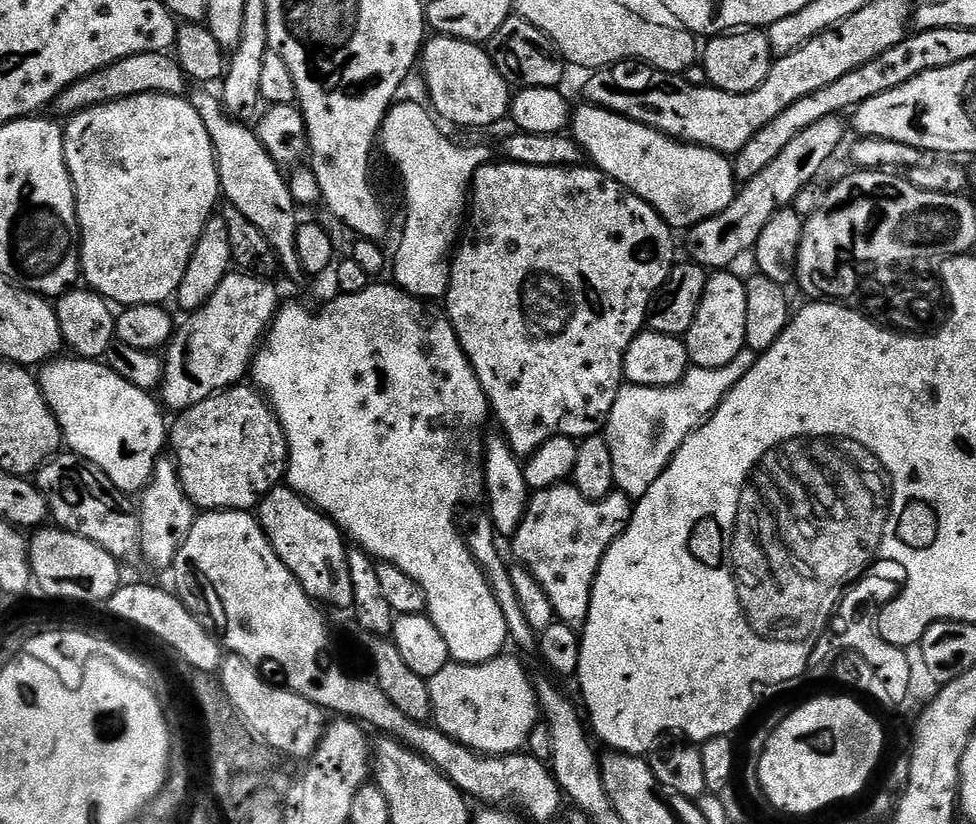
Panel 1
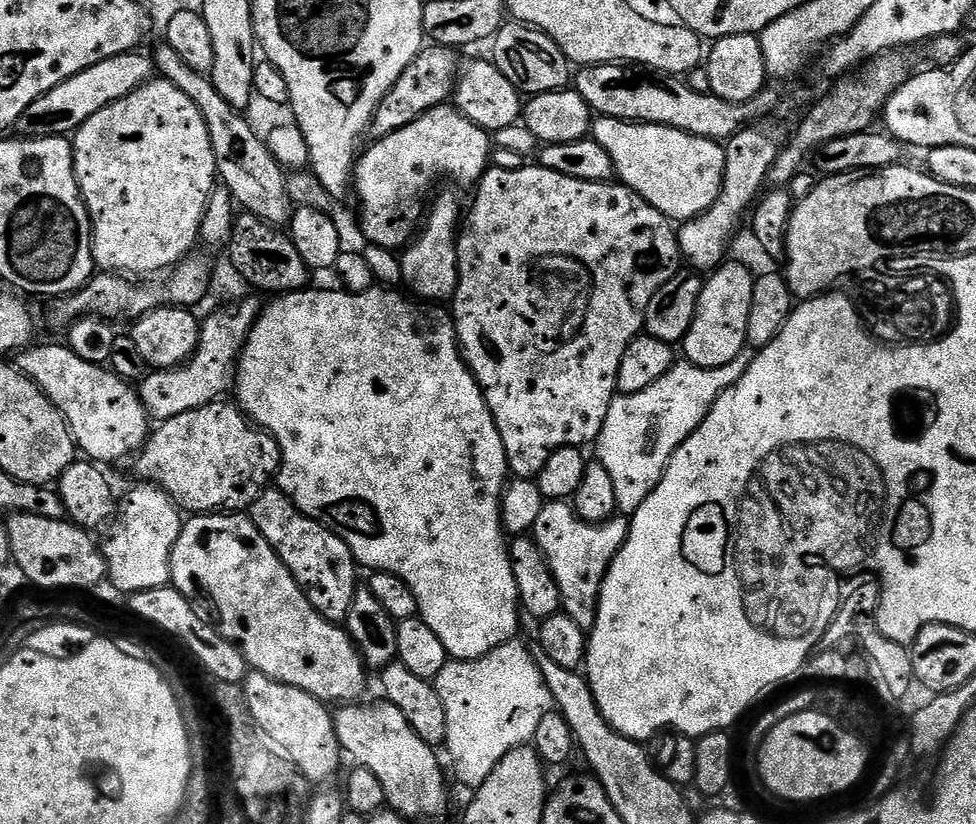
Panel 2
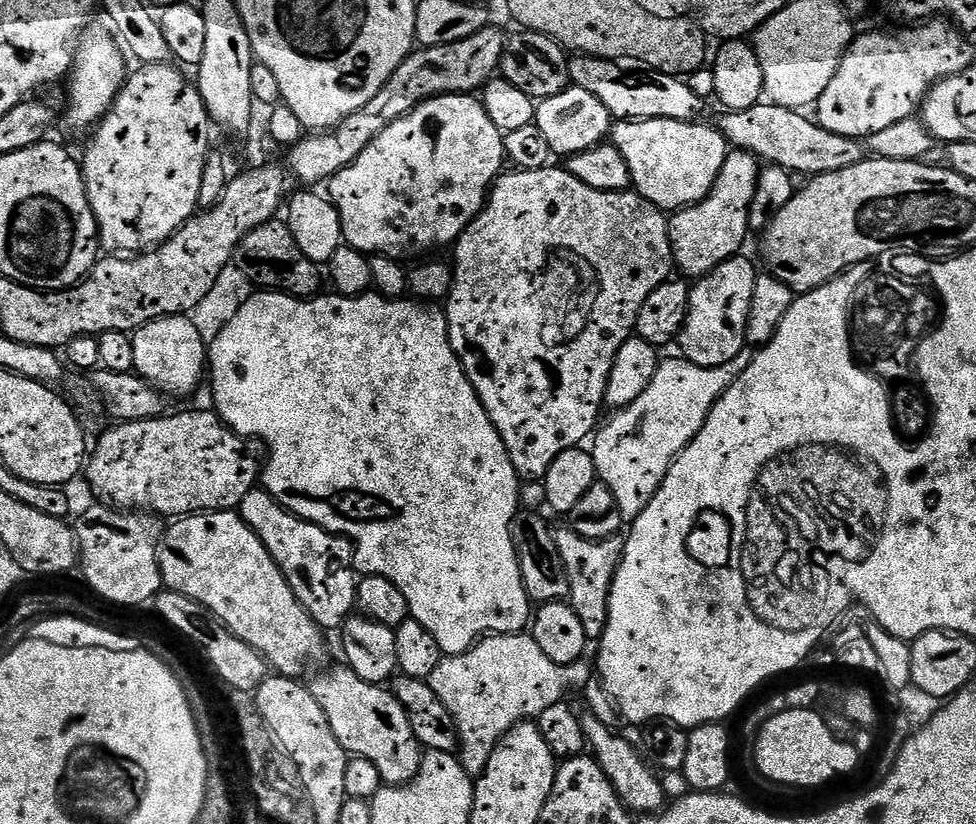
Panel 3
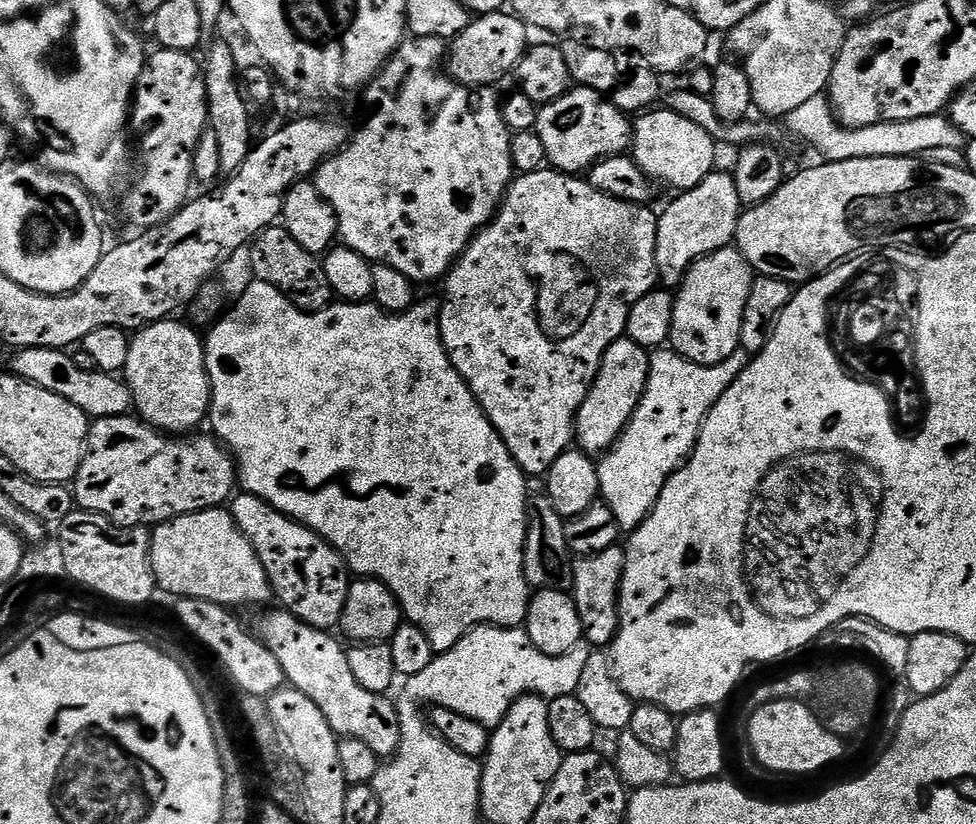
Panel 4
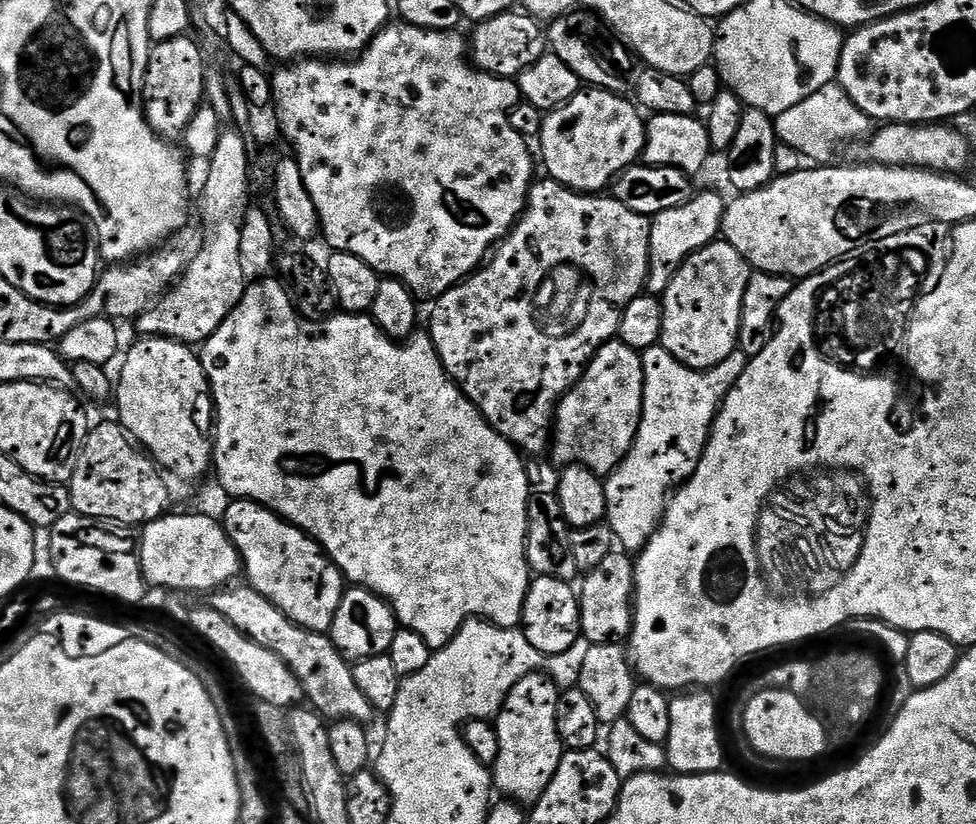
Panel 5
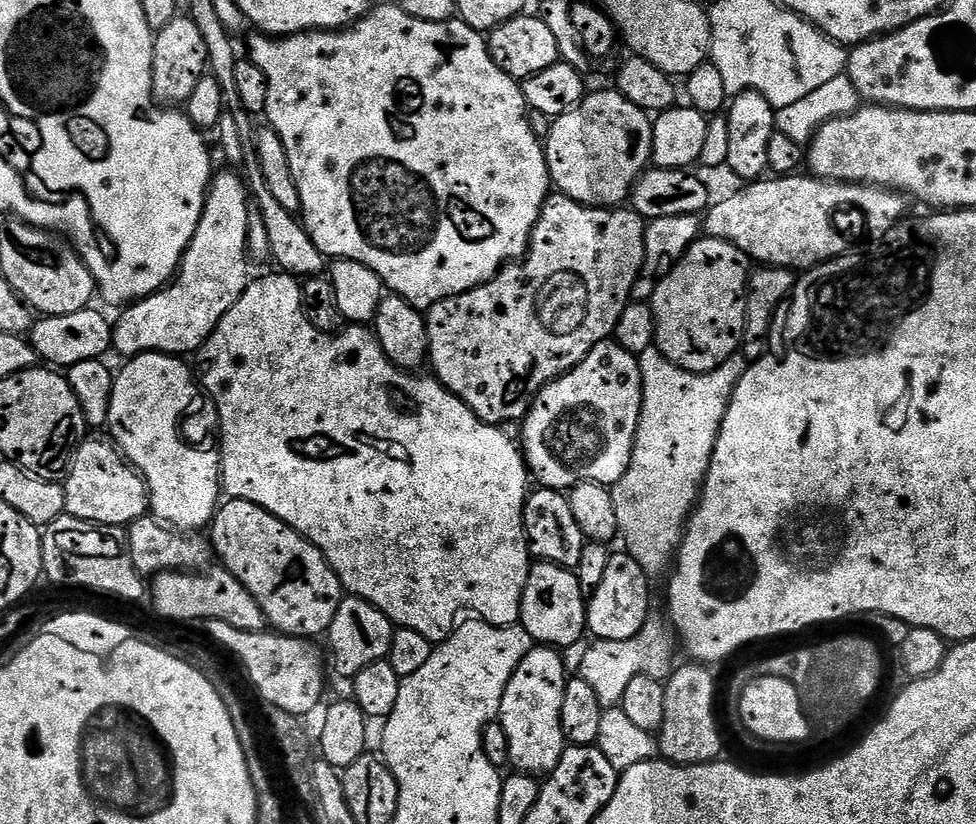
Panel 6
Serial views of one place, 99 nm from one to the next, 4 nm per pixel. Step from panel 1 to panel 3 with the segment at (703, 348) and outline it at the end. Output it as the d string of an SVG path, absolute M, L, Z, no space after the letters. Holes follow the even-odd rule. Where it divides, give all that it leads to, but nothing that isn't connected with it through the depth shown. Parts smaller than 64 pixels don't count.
M731 256L691 285L686 322L678 337L679 355L683 359L698 366L717 368L745 351L746 318L750 314L750 298L754 298L754 282L758 275L758 269L746 256Z

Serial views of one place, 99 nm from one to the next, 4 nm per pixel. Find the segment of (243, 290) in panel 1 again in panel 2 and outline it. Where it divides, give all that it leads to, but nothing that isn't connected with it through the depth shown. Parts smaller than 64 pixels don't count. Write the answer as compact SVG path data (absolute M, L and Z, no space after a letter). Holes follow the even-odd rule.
M248 298L241 299L235 306L221 307L204 318L198 328L194 351L187 359L177 364L175 368L149 371L139 381L140 405L144 408L149 421L159 422L178 418L178 414L186 414L186 410L213 404L225 395L223 392L227 388L229 391L242 343L258 315L258 308L250 301Z

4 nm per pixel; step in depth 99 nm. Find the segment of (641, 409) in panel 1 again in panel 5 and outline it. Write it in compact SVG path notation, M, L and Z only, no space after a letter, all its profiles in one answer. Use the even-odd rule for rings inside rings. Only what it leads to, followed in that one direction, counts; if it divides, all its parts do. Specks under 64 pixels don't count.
M662 346L648 348L642 354L644 409L640 412L640 425L626 458L613 472L608 473L604 480L606 523L611 526L617 545L623 551L639 554L647 546L648 539L660 527L660 521L664 519L664 510L668 507L674 489L694 474L708 444L708 435L712 432L712 423L716 421L720 405L728 397L728 391L736 385L738 378L742 378L745 363L746 357L739 350L732 352L730 358L718 362L718 366L703 370L686 367Z

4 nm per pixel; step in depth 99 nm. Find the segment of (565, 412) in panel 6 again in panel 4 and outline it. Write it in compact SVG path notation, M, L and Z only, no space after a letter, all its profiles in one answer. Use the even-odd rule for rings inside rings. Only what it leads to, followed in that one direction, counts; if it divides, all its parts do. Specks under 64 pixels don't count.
M627 338L616 340L606 349L596 382L576 415L574 440L579 451L596 458L611 450L616 444L616 439L632 421L632 415L636 413L636 407L640 405L640 399L646 390L650 370L649 355L649 349L638 346L638 342Z

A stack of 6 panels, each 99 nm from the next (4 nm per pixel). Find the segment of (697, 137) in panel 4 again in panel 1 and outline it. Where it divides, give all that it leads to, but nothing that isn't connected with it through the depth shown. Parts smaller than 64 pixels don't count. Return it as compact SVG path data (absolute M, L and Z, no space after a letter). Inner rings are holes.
M587 102L581 103L580 109L573 111L570 116L570 135L572 139L579 142L581 148L584 150L584 155L595 167L599 168L610 178L614 178L623 188L627 188L638 198L642 198L649 206L651 206L665 222L667 222L673 229L687 230L693 228L698 222L702 222L706 218L714 218L718 214L722 214L722 210L726 210L726 206L730 206L730 202L734 202L738 191L738 181L736 178L736 170L733 161L729 159L723 152L716 152L713 148L704 148L700 144L685 144L682 140L676 140L672 136L667 136L664 132L654 130L645 124L639 124L636 120L631 120L625 116L619 116L618 113L610 111L608 108L597 108L596 105Z

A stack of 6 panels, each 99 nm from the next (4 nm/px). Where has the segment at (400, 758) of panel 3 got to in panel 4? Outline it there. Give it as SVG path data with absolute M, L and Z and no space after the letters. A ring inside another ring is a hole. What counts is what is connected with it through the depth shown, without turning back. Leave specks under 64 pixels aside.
M283 606L262 613L256 628L258 639L278 658L285 681L314 702L316 711L326 717L337 737L358 738L382 758L395 756L400 745L397 705L393 701L391 704L387 695L376 696L358 683L350 670L345 645L340 645L331 631L302 622Z

